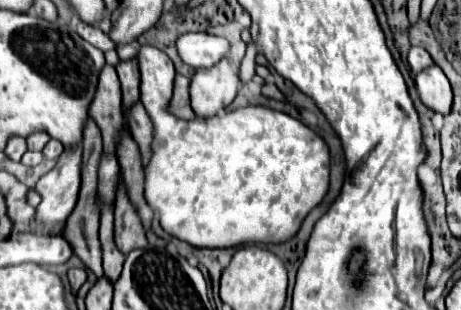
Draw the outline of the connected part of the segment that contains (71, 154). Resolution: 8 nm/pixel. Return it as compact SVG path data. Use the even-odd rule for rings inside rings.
M80 144L70 146L70 148L66 148L66 150L60 154L56 166L54 166L48 174L44 174L44 176L36 182L36 186L34 186L34 190L42 196L42 202L40 202L40 206L36 208L36 224L34 224L34 226L16 224L16 230L18 230L18 232L48 234L48 230L46 230L48 226L52 226L52 224L56 224L56 222L64 222L64 220L70 216L70 212L72 212L74 206L76 206L78 190L80 190L80 164L82 164L82 146L80 146Z

